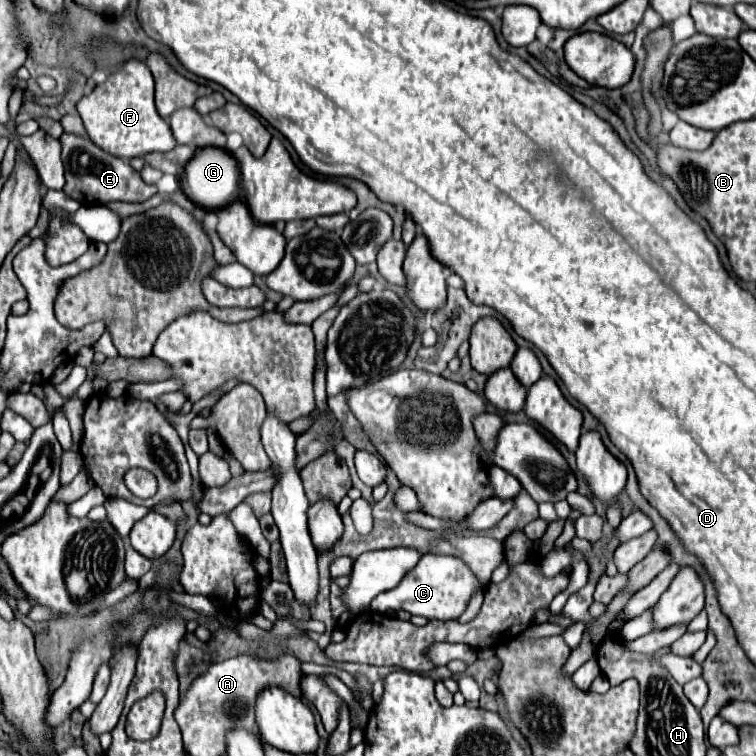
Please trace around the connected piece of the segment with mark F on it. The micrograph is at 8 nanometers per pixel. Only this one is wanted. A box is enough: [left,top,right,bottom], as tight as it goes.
[78,60,176,158]

